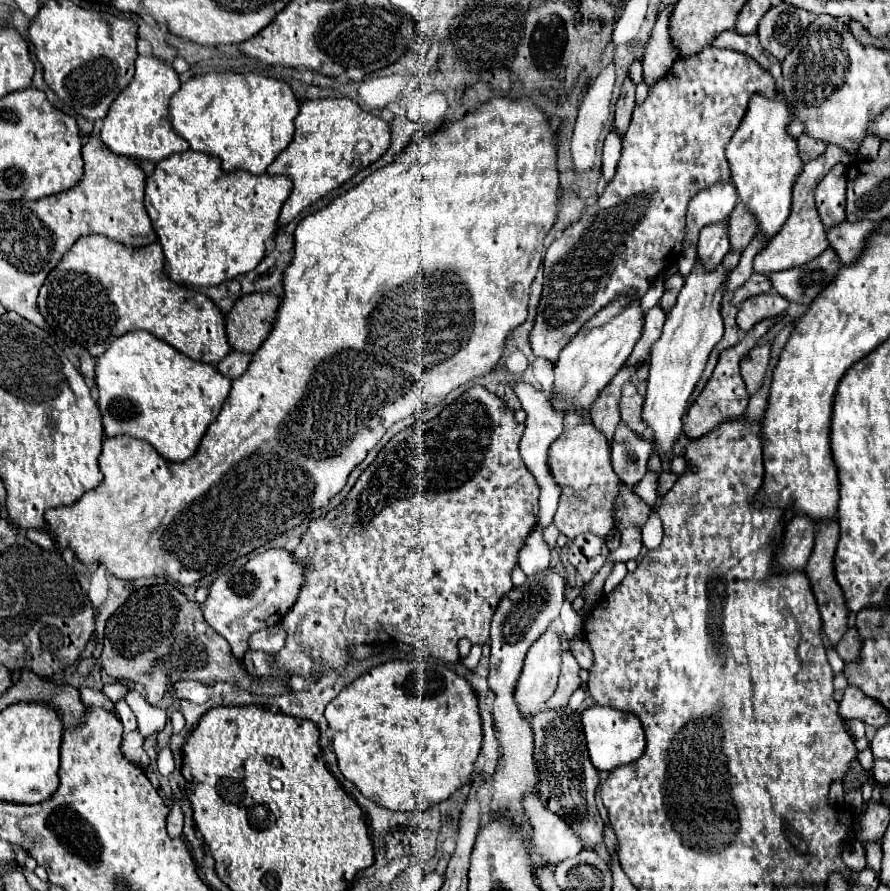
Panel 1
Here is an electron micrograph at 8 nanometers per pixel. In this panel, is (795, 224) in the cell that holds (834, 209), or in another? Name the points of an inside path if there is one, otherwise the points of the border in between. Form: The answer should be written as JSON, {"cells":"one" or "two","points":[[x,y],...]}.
{"cells":"two","points":[[825,228],[815,206],[814,189],[835,166],[843,164],[846,168]]}

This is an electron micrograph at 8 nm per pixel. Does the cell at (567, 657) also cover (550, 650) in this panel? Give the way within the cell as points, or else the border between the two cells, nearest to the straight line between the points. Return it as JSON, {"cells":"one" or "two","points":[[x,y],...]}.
{"cells":"two","points":[[545,709],[545,702],[552,696],[552,693],[554,693],[554,691],[556,690],[556,685],[561,671],[561,654],[562,651],[566,648]]}

